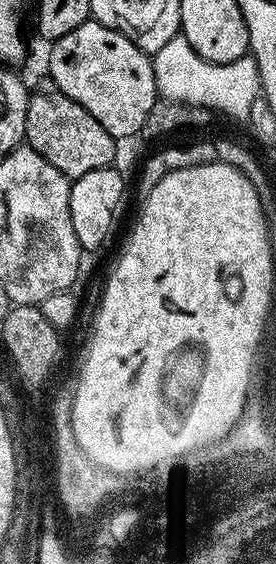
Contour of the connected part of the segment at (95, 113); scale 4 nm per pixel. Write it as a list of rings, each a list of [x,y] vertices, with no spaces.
[[[95,19],[84,20],[71,34],[52,41],[48,79],[54,80],[107,134],[114,138],[137,136],[159,99],[150,53],[139,50],[131,38],[103,26]]]

